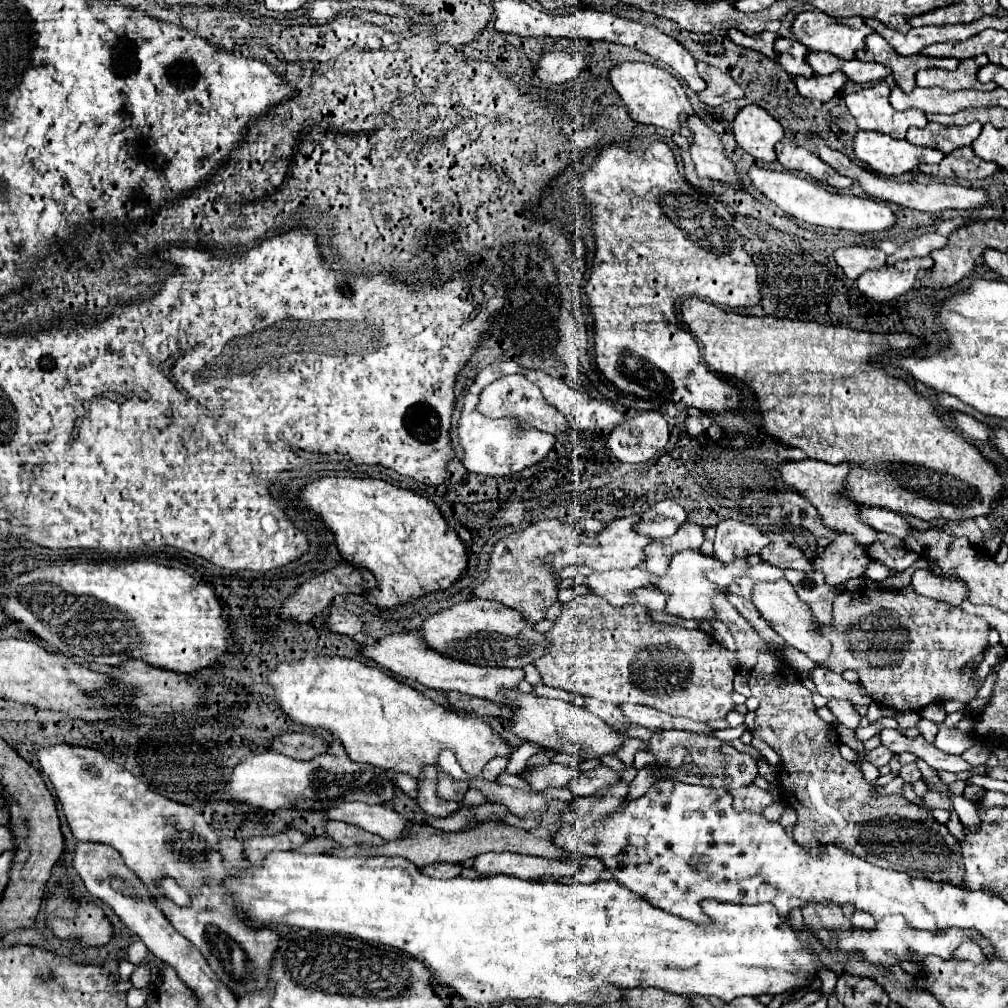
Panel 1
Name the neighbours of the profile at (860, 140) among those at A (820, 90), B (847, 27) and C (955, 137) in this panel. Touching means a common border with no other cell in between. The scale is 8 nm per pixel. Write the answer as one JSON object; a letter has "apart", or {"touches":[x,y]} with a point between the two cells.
{"A":"apart","B":"apart","C":{"touches":[924,146]}}

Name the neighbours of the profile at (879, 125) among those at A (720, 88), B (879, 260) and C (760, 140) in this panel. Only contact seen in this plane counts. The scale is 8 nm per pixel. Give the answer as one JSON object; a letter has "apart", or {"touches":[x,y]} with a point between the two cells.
{"A":"apart","B":"apart","C":"apart"}

